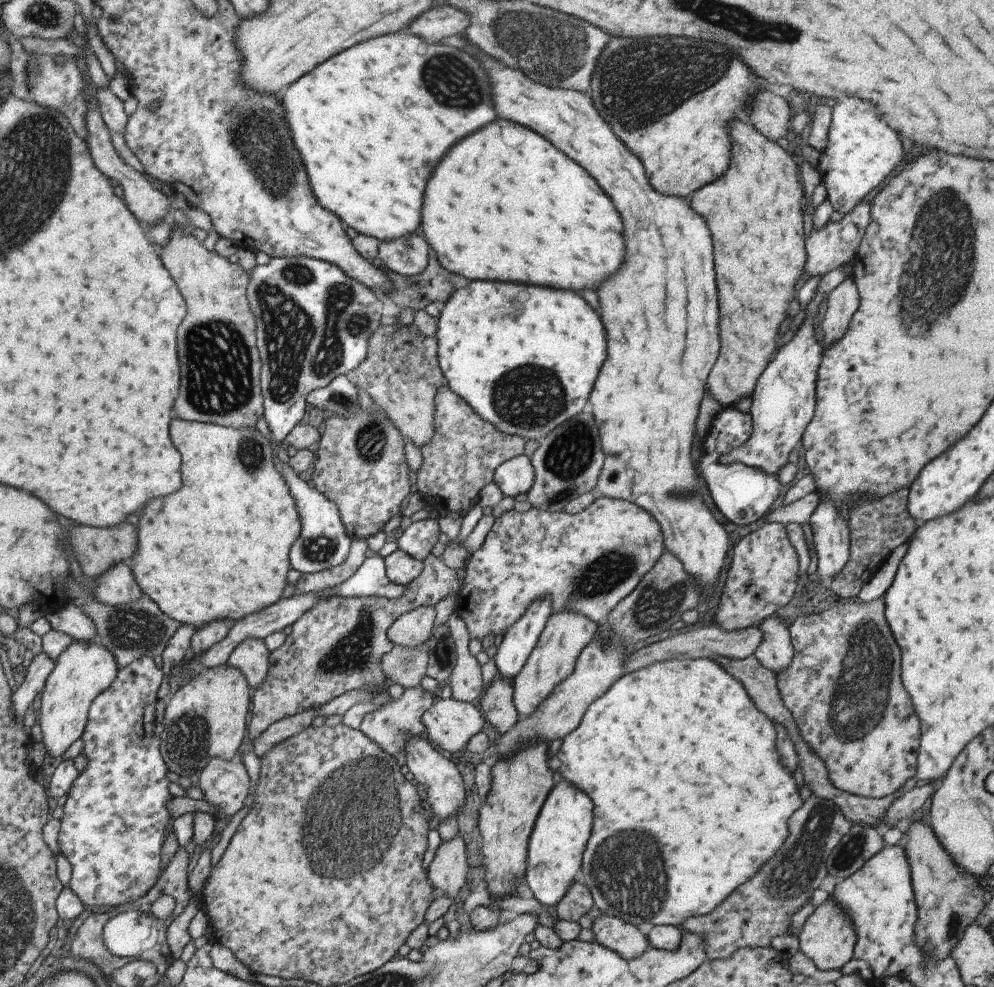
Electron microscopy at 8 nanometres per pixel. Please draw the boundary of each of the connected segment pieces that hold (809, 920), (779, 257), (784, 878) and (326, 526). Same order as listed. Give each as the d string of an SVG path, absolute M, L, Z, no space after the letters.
M828 897L805 919L798 934L798 950L800 950L819 970L840 970L851 958L856 934L847 913Z
M739 116L728 124L731 142L731 164L711 184L691 194L691 210L703 216L711 232L713 264L717 280L719 304L719 356L707 376L707 388L721 406L735 404L739 396L751 394L757 376L765 368L771 352L775 350L775 328L785 318L787 302L793 296L793 286L802 272L806 252L804 249L801 205L804 193L797 180L791 152L781 148Z
M811 793L802 802L802 805L789 817L787 821L788 835L785 837L779 850L767 859L760 869L752 877L740 884L725 900L721 901L710 913L698 917L691 917L684 921L679 930L691 931L703 936L703 946L706 948L706 956L711 960L719 960L730 957L741 947L764 947L769 945L769 938L783 935L789 927L790 916L799 908L809 902L813 890L818 888L821 880L826 875L826 858L831 849L839 842L849 827L853 825L831 802Z
M283 463L283 468L280 468L279 471L294 500L294 506L300 520L298 537L291 543L288 552L290 568L301 573L313 574L337 567L346 559L351 538L347 536L344 526L341 524L335 504L315 488L309 488L305 482L297 477L296 472L288 463Z

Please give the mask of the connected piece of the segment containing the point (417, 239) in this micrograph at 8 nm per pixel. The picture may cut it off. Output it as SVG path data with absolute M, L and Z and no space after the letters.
M411 233L398 239L378 242L378 258L383 268L408 278L427 266L427 246L421 234Z

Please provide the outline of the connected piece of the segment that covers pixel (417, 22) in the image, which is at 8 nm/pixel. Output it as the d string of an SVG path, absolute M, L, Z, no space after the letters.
M449 3L435 5L423 12L408 24L406 32L417 35L424 41L439 43L441 38L458 35L463 32L469 22L468 14L451 6Z

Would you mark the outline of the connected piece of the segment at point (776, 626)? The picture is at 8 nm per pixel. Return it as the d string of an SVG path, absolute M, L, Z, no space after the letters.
M773 614L761 619L756 627L762 632L762 637L752 655L773 674L780 673L781 669L788 667L793 654L788 626Z

